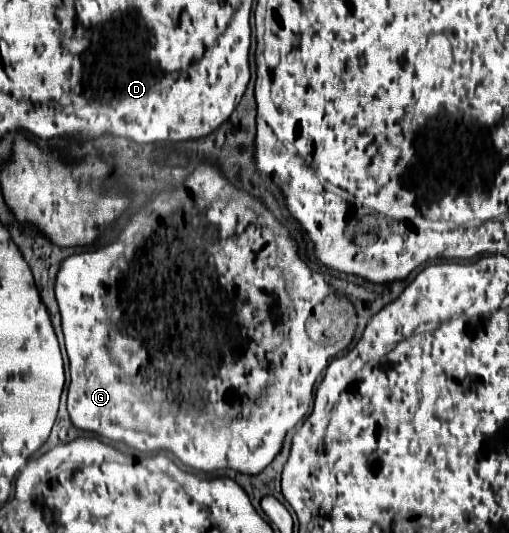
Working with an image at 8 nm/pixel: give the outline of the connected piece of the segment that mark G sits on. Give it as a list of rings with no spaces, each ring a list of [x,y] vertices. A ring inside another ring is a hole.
[[[201,163],[195,169],[195,173],[191,173],[187,177],[183,189],[177,189],[173,193],[155,195],[153,201],[149,203],[149,207],[143,209],[141,213],[137,213],[127,223],[125,231],[121,233],[121,237],[113,245],[99,249],[99,251],[71,255],[69,259],[65,259],[61,263],[59,273],[57,273],[55,295],[57,295],[57,303],[59,303],[59,311],[61,311],[61,325],[63,325],[65,347],[67,347],[67,355],[69,355],[71,382],[68,388],[67,409],[69,409],[73,425],[83,431],[99,433],[111,441],[123,441],[125,445],[135,447],[143,453],[167,449],[185,465],[199,469],[199,471],[205,471],[205,473],[211,473],[215,469],[235,469],[235,471],[247,473],[247,475],[261,473],[273,461],[273,457],[281,451],[285,433],[289,429],[293,429],[299,423],[299,419],[303,419],[307,415],[309,405],[313,401],[313,385],[315,385],[317,377],[325,371],[329,361],[351,343],[353,331],[355,331],[353,305],[341,293],[333,291],[323,281],[323,277],[319,273],[313,273],[297,257],[295,243],[287,237],[285,229],[273,219],[273,215],[261,203],[257,203],[251,195],[247,195],[241,189],[235,189],[221,175],[221,171],[211,163]],[[111,287],[119,289],[119,305],[123,309],[121,323],[119,323],[119,327],[115,325],[113,329],[107,325],[107,311],[105,311],[105,303],[103,303],[103,297],[109,293]],[[317,309],[319,309],[319,335],[315,341],[313,337],[307,335],[307,329],[311,329],[309,321],[313,319]],[[109,333],[117,333],[115,343],[109,341],[111,339]],[[125,339],[129,341],[127,347],[123,343]],[[209,395],[219,395],[219,399],[223,399],[227,403],[227,411],[233,407],[233,415],[211,417],[209,409],[207,409]],[[239,405],[241,405],[241,415],[237,415]]]

